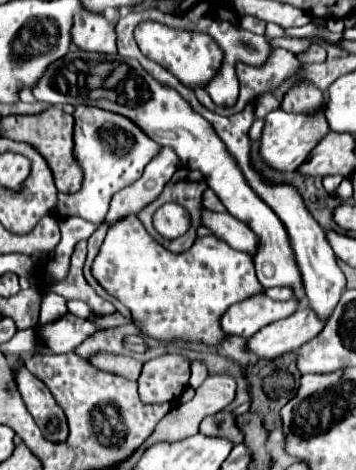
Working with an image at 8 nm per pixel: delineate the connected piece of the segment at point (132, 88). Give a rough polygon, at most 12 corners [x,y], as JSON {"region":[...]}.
{"region":[[70,51],[32,89],[132,119],[200,171],[262,249],[258,281],[306,303],[278,215],[190,105],[138,61]]}

